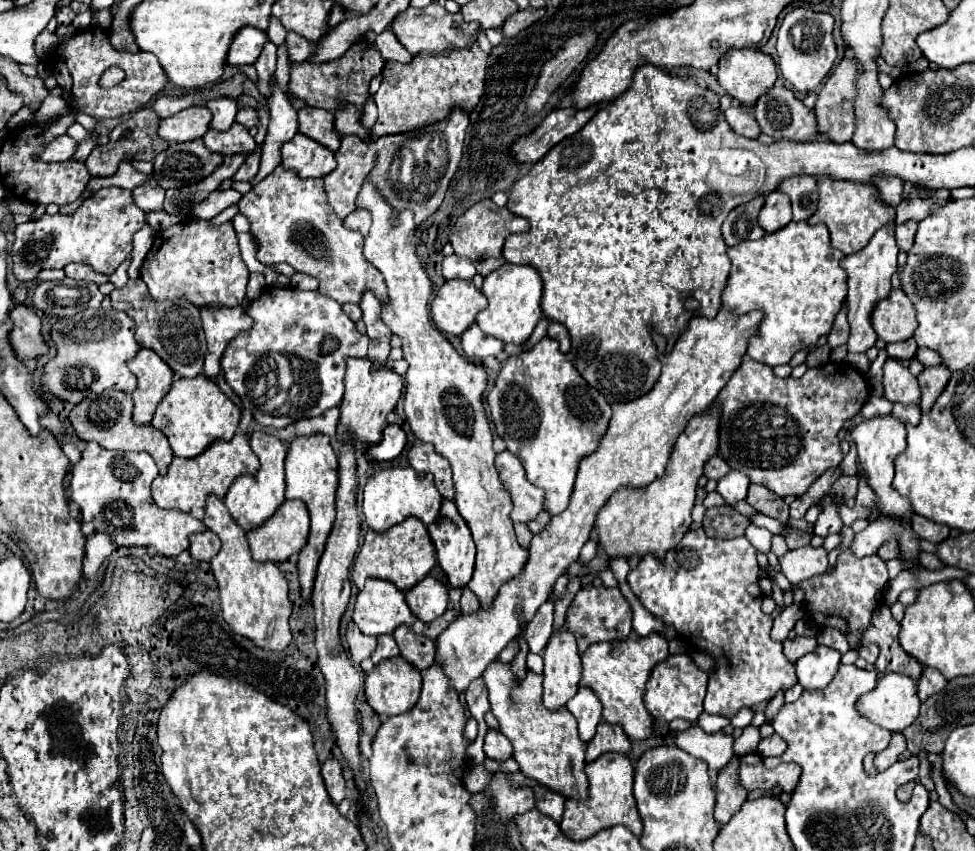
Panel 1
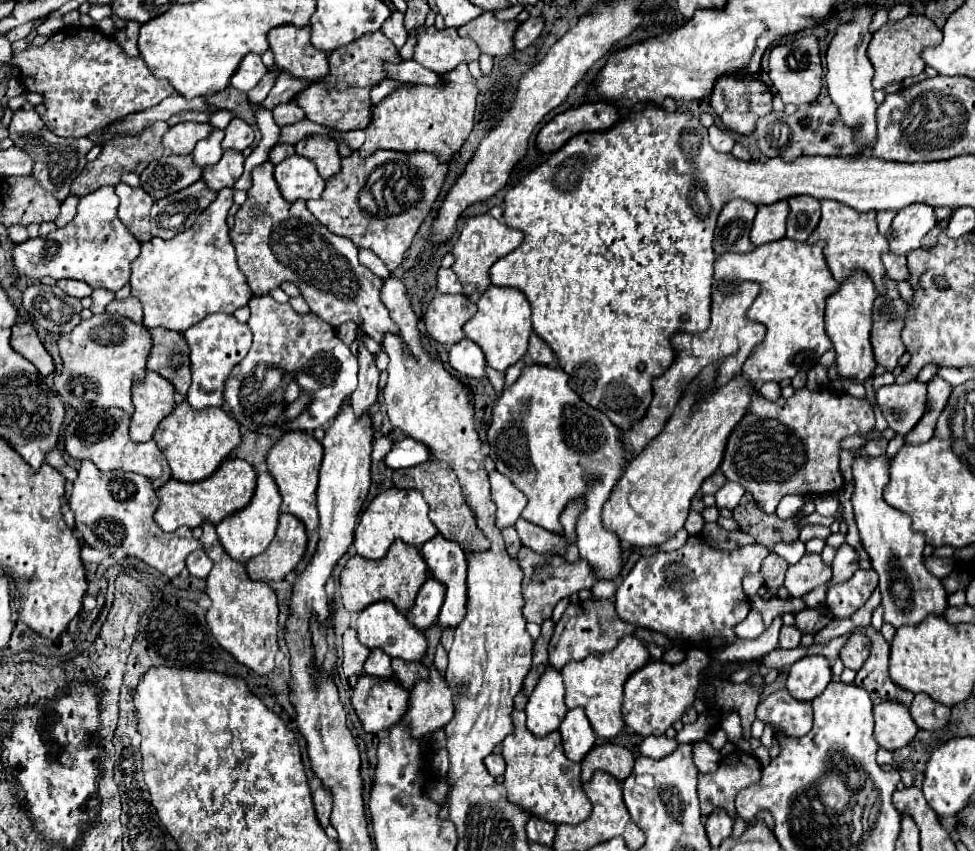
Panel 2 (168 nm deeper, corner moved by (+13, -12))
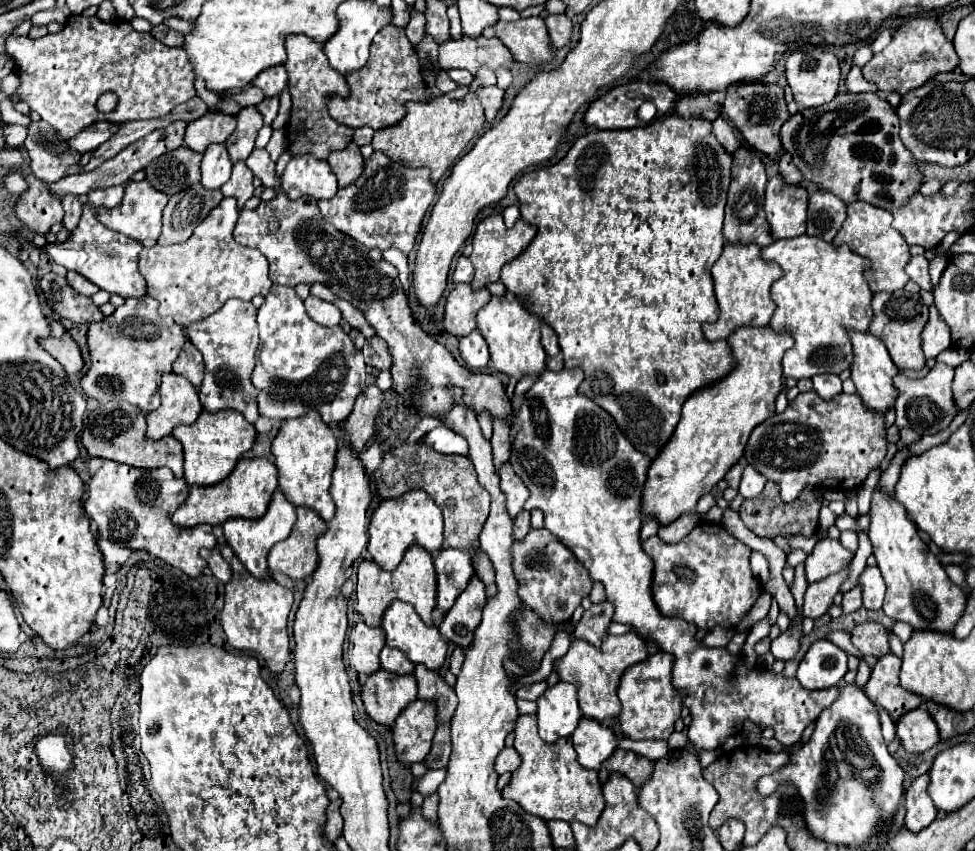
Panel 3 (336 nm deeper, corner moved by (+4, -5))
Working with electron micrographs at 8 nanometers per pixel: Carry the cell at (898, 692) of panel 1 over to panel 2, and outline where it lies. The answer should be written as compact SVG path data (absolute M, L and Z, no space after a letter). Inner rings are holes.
M880 701L872 707L874 713L874 739L880 747L896 751L908 745L918 727L910 717L910 711L898 701Z

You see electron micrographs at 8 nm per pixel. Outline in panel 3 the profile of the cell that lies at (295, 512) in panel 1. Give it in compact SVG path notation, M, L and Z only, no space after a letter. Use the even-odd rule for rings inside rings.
M297 508L297 522L283 542L269 554L273 574L283 572L293 580L307 578L317 568L317 538L327 530L327 522L313 508Z

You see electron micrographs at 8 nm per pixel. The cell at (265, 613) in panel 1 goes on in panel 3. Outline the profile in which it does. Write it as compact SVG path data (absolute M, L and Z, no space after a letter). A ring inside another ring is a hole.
M225 546L221 554L233 568L233 578L225 586L225 608L221 612L221 624L227 634L227 642L233 648L237 648L237 638L239 638L239 642L243 642L241 648L261 654L267 662L267 668L271 668L271 672L275 674L283 672L289 658L287 618L293 606L293 592L277 584L275 580L259 582L257 578L251 578L251 574L247 574L243 564L235 558L231 546ZM237 634L245 634L245 636L237 636Z

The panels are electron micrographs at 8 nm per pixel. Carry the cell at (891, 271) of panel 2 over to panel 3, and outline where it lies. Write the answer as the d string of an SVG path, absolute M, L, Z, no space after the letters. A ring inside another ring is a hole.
M913 256L911 262L905 266L909 278L917 282L923 290L931 292L931 278L929 278L929 260L923 256Z

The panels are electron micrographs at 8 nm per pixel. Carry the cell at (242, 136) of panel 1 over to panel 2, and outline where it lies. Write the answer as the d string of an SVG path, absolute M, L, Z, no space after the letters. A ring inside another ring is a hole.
M226 149L216 165L204 167L202 179L206 181L206 185L210 185L210 189L220 191L224 187L232 187L240 179L242 171L244 171L244 155L240 151Z

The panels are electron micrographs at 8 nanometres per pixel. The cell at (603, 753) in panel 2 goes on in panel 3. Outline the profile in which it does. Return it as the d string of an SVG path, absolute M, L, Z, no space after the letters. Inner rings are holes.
M617 748L615 754L603 764L603 770L599 770L601 784L605 784L613 772L625 774L637 786L637 790L639 790L651 778L653 762L647 760L645 756L639 756L639 754L631 752L631 750Z

